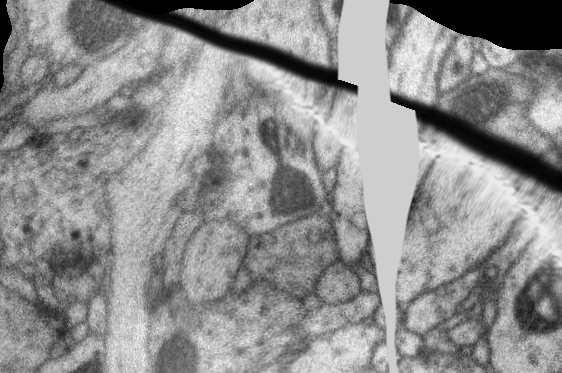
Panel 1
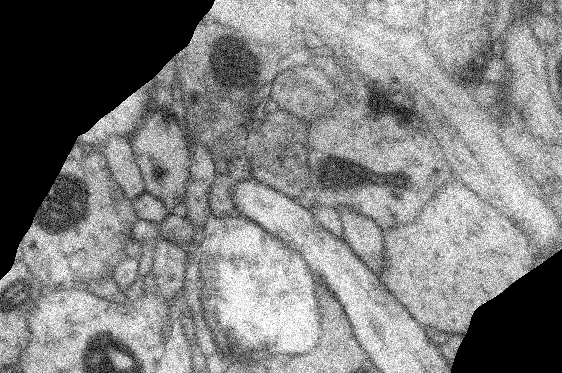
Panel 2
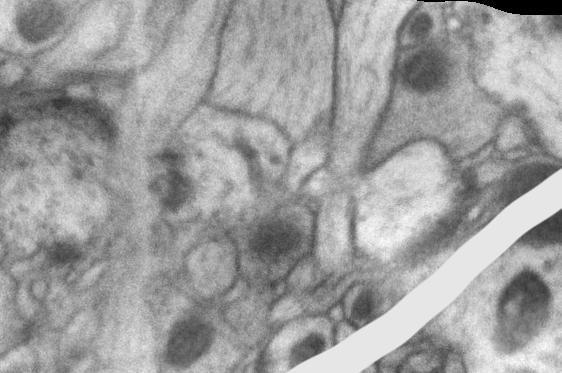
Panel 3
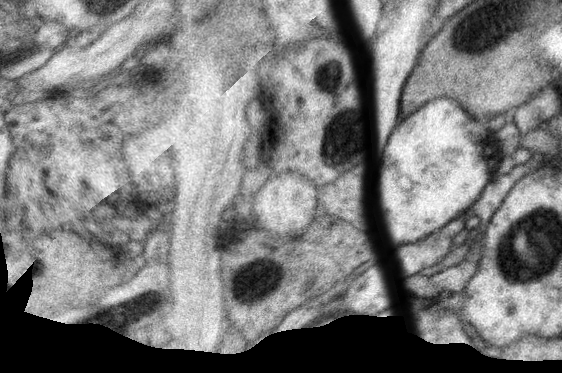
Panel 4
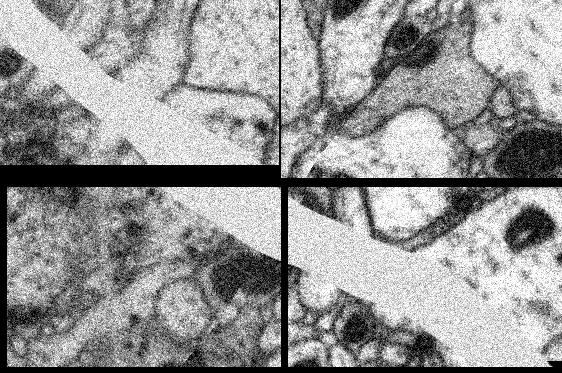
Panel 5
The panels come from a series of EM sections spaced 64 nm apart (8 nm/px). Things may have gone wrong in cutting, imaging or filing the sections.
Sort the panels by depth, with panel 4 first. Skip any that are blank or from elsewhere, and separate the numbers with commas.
4, 1, 2, 3, 5

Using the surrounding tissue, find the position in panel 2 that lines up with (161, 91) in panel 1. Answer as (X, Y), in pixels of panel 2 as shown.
(487, 106)

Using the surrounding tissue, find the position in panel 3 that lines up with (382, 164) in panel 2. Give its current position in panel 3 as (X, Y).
(237, 162)

